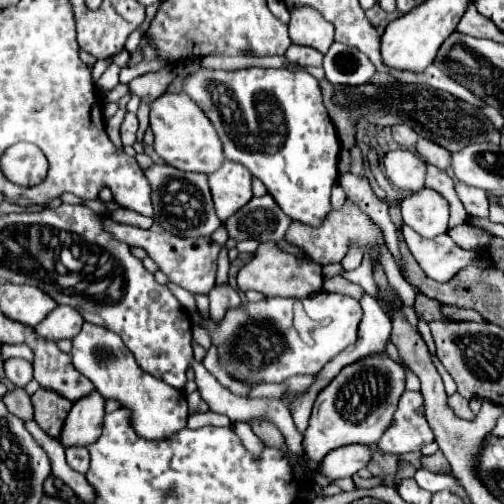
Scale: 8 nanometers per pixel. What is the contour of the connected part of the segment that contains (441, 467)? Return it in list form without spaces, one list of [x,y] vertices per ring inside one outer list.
[[[437,450],[433,456],[423,456],[423,468],[435,472],[435,474],[449,474],[449,462],[443,458],[441,450]]]

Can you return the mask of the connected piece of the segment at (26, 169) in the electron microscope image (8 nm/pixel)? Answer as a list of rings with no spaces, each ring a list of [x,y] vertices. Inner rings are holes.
[[[19,142],[5,150],[1,158],[1,170],[13,184],[35,186],[43,182],[47,174],[47,158],[35,144]]]

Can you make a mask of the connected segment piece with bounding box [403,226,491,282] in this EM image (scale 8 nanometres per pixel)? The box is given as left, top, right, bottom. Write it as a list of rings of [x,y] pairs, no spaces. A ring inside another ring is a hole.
[[[409,226],[403,228],[403,234],[405,234],[405,242],[407,242],[413,258],[421,266],[421,270],[437,282],[451,280],[465,266],[477,266],[481,270],[491,268],[491,262],[489,262],[485,250],[483,252],[463,250],[449,238],[449,234],[441,234],[437,238],[427,240],[427,238],[421,238]]]

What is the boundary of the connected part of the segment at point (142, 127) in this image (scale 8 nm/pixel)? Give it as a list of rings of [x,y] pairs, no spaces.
[[[141,106],[139,112],[137,112],[137,118],[139,120],[139,128],[136,140],[142,142],[145,130],[147,130],[147,126],[149,126],[149,106]]]

